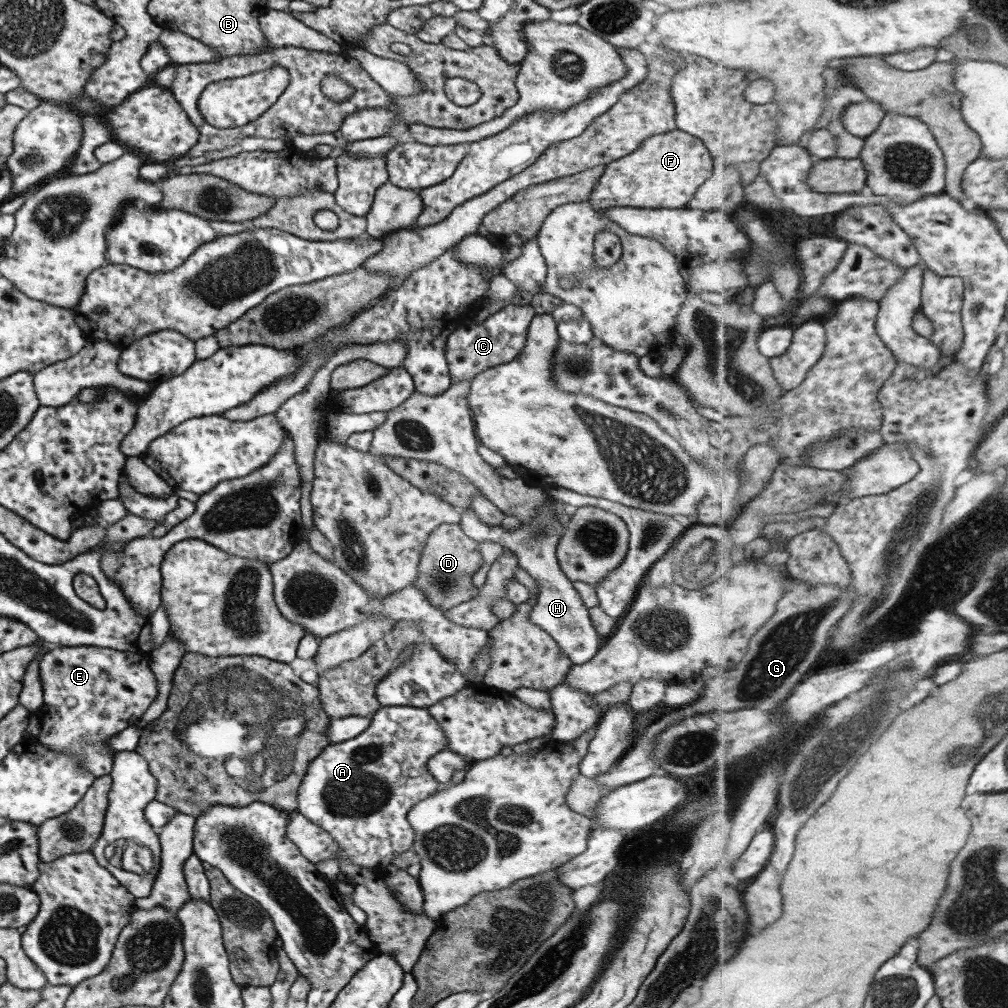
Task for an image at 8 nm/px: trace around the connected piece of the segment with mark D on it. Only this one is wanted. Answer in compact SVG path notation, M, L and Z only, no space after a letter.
M458 523L438 526L430 534L421 554L417 568L418 577L413 585L424 590L428 602L438 607L440 611L448 611L458 607L458 604L479 598L479 589L472 583L474 573L485 562L478 545L472 538L466 536Z

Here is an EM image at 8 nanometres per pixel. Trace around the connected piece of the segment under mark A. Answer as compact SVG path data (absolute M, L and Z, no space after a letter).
M380 707L371 717L371 723L368 728L362 734L358 734L354 739L346 740L340 744L331 744L330 746L323 748L322 752L314 758L310 763L307 770L307 775L303 778L302 784L298 791L298 810L302 813L312 824L317 824L322 830L330 833L330 836L336 841L339 846L339 854L337 857L330 857L329 859L321 860L317 869L324 878L335 878L341 868L341 862L351 862L357 864L366 869L372 868L385 868L391 864L391 860L394 860L399 854L412 850L415 830L412 825L408 822L407 814L408 811L420 800L424 800L428 796L432 796L433 792L438 792L443 784L438 783L436 778L431 775L428 770L428 763L430 758L438 752L444 751L447 746L448 740L446 740L446 733L440 726L440 723L431 716L430 711L427 708L416 708L416 707Z

